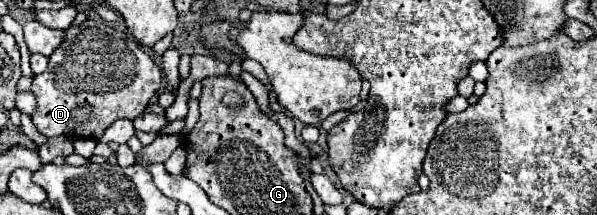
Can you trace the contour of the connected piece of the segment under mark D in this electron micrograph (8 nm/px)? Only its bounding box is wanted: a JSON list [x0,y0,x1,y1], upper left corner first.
[31,20,161,140]

